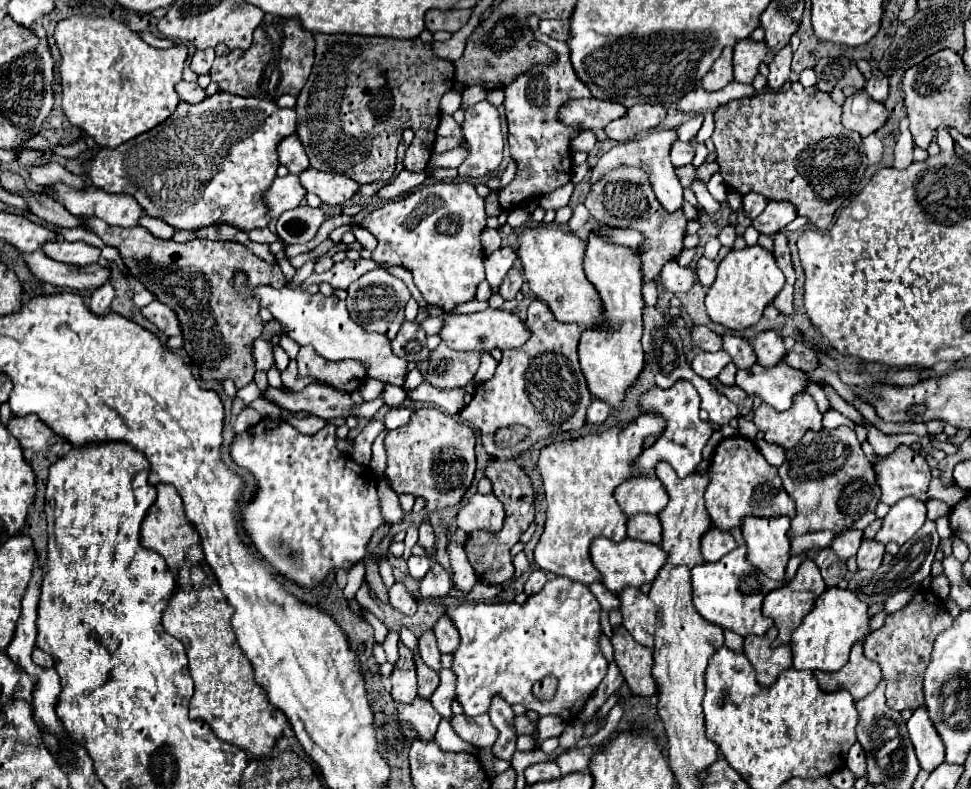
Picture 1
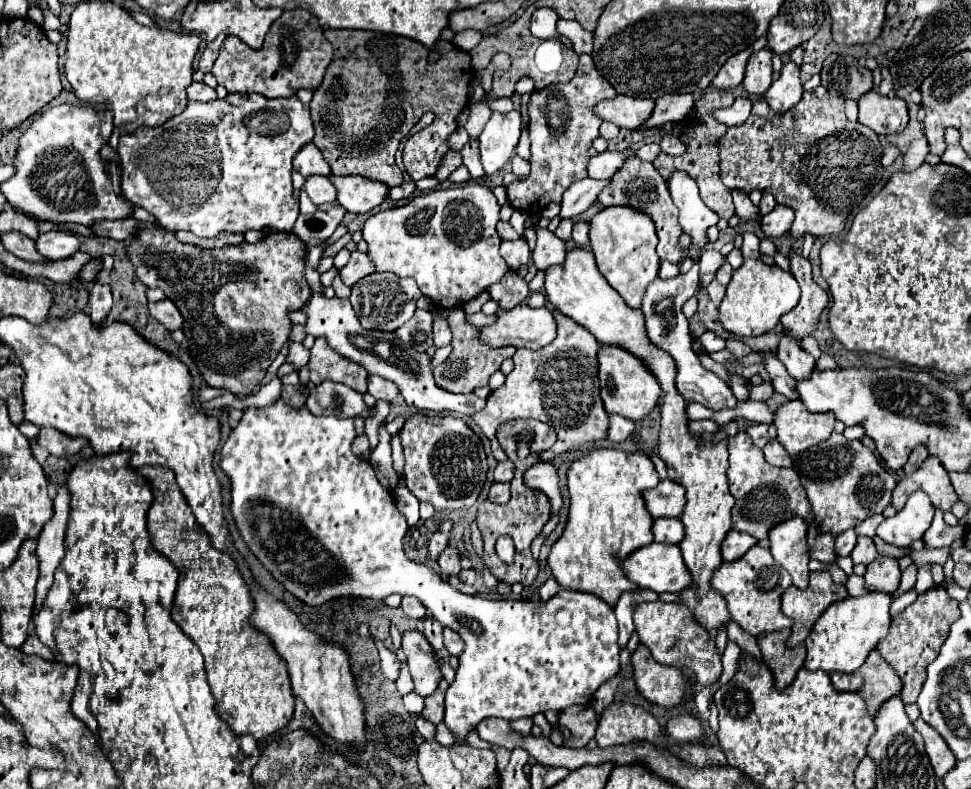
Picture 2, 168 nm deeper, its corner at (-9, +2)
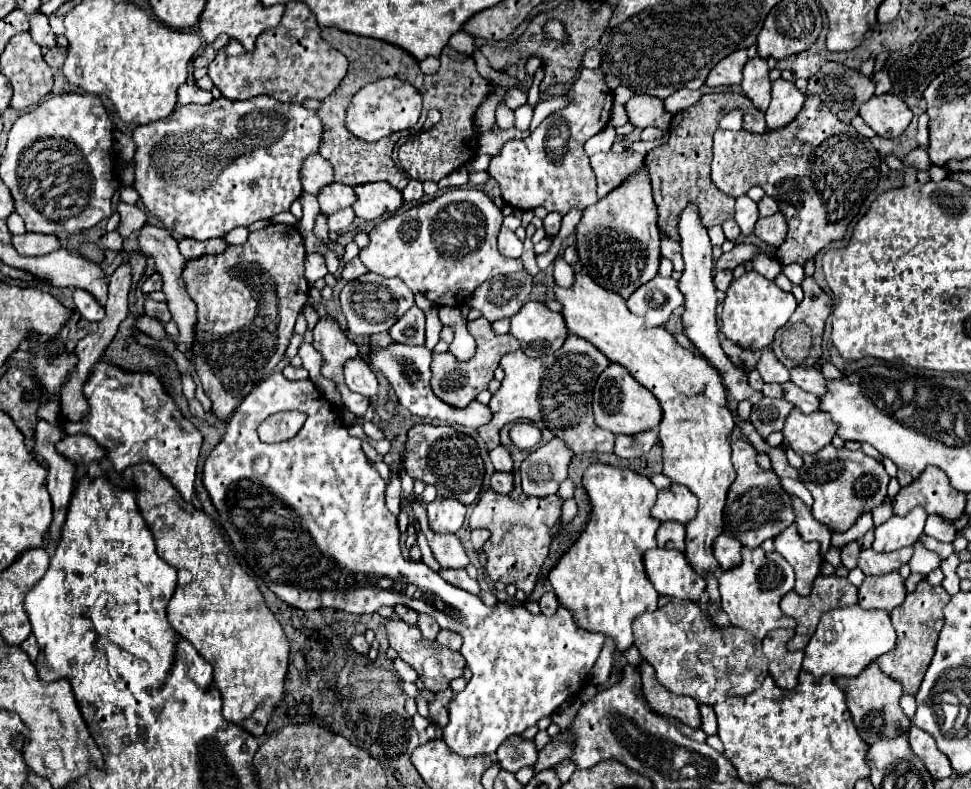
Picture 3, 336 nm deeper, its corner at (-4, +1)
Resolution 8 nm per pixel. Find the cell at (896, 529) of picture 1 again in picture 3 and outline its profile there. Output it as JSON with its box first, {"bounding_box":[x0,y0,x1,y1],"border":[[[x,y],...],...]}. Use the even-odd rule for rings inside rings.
{"bounding_box":[872,507,928,553],"border":[[[914,507],[906,517],[890,517],[886,523],[874,529],[876,539],[872,549],[878,553],[890,553],[916,543],[924,531],[926,517],[928,515],[924,515],[922,507]]]}

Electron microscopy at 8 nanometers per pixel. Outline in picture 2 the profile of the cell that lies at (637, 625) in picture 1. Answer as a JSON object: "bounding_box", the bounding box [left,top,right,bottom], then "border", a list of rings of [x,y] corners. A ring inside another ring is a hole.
{"bounding_box":[633,600,721,686],"border":[[[661,600],[655,602],[643,602],[633,612],[633,624],[641,638],[641,642],[651,650],[653,658],[661,664],[671,664],[677,668],[689,668],[695,680],[701,686],[715,684],[721,676],[721,656],[715,650],[715,640],[711,640],[711,634],[693,622],[693,616],[685,606],[679,606],[675,602],[667,604]],[[683,608],[683,612],[681,612]]]}

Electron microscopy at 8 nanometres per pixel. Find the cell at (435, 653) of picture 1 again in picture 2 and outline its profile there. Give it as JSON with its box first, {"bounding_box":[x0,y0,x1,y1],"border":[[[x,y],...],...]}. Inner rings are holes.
{"bounding_box":[421,618,447,656],"border":[[[425,618],[423,626],[421,626],[421,632],[439,656],[447,656],[447,650],[443,646],[443,626],[441,626],[441,622],[437,622],[433,618]]]}

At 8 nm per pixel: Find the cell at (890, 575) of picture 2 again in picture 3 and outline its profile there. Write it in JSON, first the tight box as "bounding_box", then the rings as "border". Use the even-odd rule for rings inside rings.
{"bounding_box":[858,573,906,613],"border":[[[898,573],[884,577],[866,577],[858,589],[858,597],[862,609],[884,609],[890,613],[894,607],[902,605],[906,587]]]}

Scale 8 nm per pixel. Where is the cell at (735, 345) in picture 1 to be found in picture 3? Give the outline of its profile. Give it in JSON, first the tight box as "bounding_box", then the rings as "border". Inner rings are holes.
{"bounding_box":[782,383,820,413],"border":[[[784,383],[782,385],[784,387],[784,391],[786,391],[786,395],[784,395],[784,399],[788,399],[788,401],[792,401],[802,413],[814,413],[814,411],[818,411],[820,409],[820,397],[818,395],[812,395],[812,393],[806,393],[804,389],[800,389],[800,387],[796,387],[794,383]]]}

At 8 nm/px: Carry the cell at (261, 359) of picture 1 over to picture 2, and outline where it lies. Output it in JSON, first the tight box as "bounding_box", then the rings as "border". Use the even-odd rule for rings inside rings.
{"bounding_box":[285,342,309,372],"border":[[[289,342],[289,352],[287,352],[285,362],[293,364],[295,372],[299,372],[309,362],[309,350],[303,348],[303,344],[299,344],[299,342]]]}

